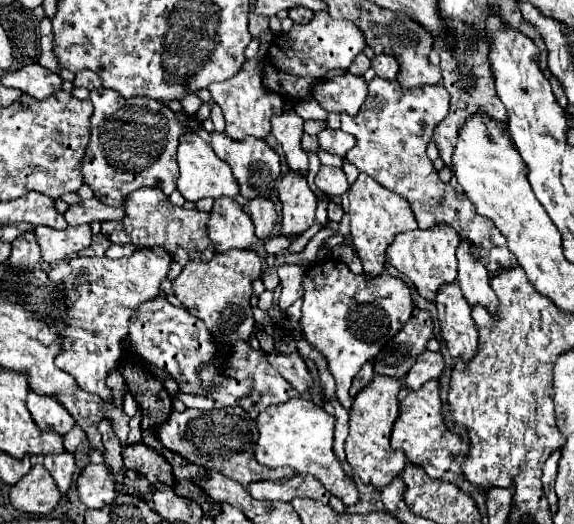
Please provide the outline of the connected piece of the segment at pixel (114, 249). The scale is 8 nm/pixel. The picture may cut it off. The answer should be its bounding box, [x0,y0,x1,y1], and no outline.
[105,244,135,258]

